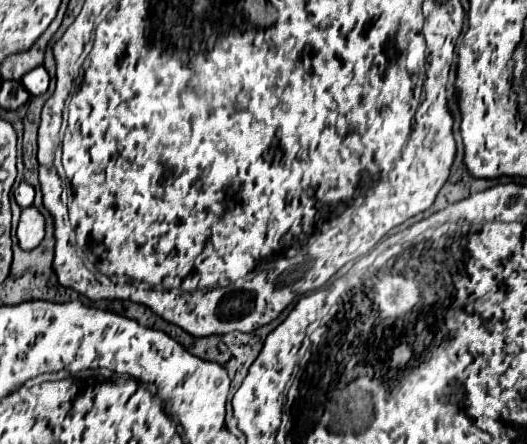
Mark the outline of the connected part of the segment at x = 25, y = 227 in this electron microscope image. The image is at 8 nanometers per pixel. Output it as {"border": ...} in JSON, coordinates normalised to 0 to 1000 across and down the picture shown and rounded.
{"border":[[[51,466],[40,475],[40,498],[32,511],[36,556],[44,565],[66,561],[85,534],[85,498],[82,484],[66,466]]]}

